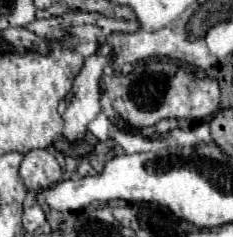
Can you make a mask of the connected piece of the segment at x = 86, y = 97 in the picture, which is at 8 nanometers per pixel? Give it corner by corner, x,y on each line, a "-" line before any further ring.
97,52
89,56
73,82
71,94
65,96
65,100
59,104
59,114
65,120
63,134
67,140
79,142
87,132
87,124
101,112
103,90
99,86
99,80
105,68
113,66
113,60
113,52

